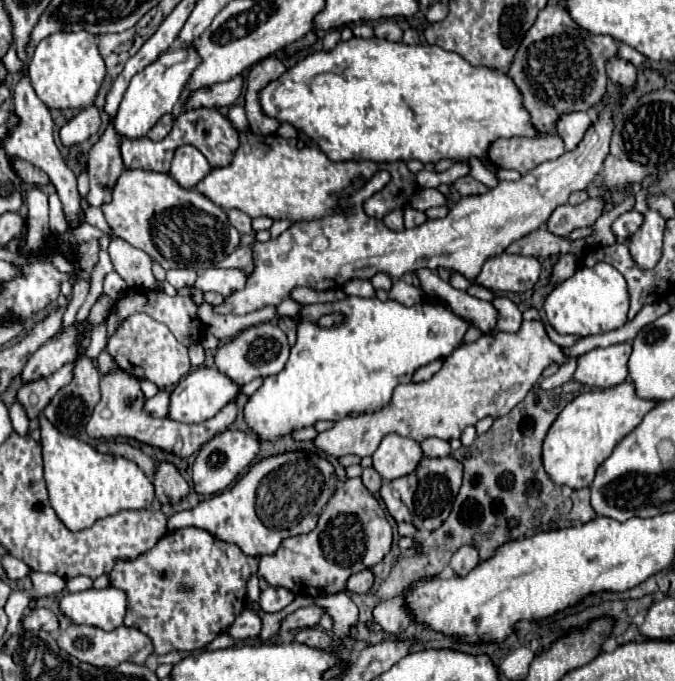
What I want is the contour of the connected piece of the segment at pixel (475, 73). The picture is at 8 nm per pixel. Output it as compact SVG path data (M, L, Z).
M352 37L350 41L340 41L330 51L314 51L314 53L306 55L294 67L286 69L278 79L270 81L258 93L258 101L260 101L262 113L266 117L274 117L280 123L290 123L292 127L302 131L306 137L310 137L326 153L326 157L330 157L330 161L362 161L362 159L368 159L368 161L374 161L374 163L390 163L390 161L418 159L422 163L438 163L440 159L446 159L446 157L456 159L456 161L466 161L470 157L486 159L488 147L494 139L514 137L514 135L522 135L522 137L534 135L530 115L522 107L522 95L520 95L518 87L514 85L514 81L506 73L498 73L498 71L488 69L488 67L474 67L466 59L462 59L460 55L444 51L438 45L406 45L406 43L394 43L394 41L386 41L386 39L378 39L378 37L374 37L374 39Z

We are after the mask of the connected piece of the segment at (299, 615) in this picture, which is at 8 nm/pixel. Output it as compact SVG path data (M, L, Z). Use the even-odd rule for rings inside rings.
M302 607L298 611L294 611L292 615L288 615L284 621L282 621L282 631L288 631L288 629L304 629L304 627L316 627L320 623L320 617L326 613L324 607Z

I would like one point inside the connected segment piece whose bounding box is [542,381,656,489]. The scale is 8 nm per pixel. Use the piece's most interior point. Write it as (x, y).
(584, 434)

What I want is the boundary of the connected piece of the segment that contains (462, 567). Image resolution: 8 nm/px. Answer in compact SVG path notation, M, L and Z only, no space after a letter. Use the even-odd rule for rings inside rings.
M464 545L464 547L460 547L460 549L452 555L450 567L454 569L454 573L456 573L458 577L464 577L464 575L468 575L478 563L480 563L480 557L478 557L476 547L474 547L474 545Z

